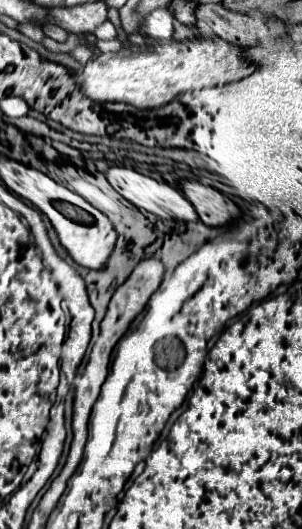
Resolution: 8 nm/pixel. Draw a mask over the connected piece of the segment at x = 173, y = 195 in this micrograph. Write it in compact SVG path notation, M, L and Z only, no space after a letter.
M110 167L106 171L106 177L110 181L110 185L124 197L128 199L130 203L134 203L138 209L146 209L162 219L180 219L180 221L198 221L198 213L196 209L192 207L192 203L182 195L182 191L178 191L176 187L170 187L168 183L164 181L156 181L152 177L146 177L130 167Z

